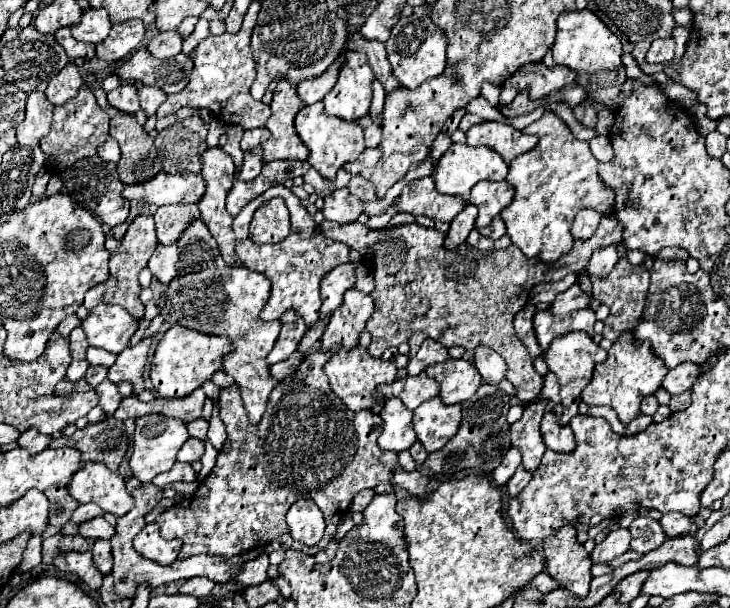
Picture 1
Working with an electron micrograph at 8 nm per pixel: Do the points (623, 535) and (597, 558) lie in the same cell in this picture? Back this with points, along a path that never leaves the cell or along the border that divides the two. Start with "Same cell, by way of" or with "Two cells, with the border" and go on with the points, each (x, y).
Same cell, by way of (598, 559)

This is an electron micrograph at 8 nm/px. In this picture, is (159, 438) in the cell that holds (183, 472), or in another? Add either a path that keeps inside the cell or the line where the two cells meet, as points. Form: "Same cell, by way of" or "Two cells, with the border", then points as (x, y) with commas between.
Two cells, with the border (151, 483), (151, 481), (158, 474), (170, 470), (170, 468), (172, 468), (172, 466), (174, 466), (174, 464), (177, 461)

